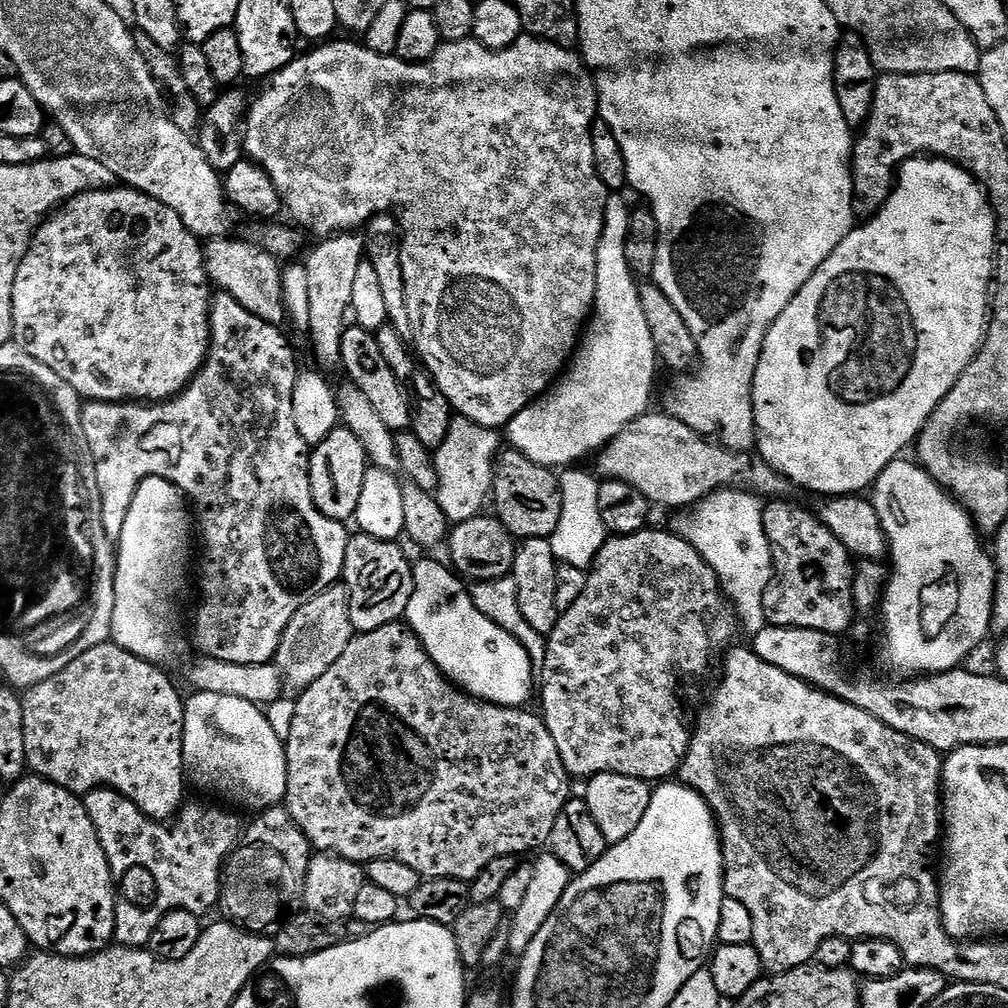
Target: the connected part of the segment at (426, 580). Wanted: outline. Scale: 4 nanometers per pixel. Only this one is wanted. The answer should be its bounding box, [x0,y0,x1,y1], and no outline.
[403,559,534,708]

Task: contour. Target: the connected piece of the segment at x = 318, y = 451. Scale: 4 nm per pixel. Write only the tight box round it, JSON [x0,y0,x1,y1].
[308,426,370,522]

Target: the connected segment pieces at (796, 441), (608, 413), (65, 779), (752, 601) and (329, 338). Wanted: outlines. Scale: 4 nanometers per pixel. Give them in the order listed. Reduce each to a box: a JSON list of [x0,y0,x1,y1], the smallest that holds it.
[[752,158,997,498],[506,195,658,470],[22,642,186,822],[678,488,772,634],[304,232,365,368]]

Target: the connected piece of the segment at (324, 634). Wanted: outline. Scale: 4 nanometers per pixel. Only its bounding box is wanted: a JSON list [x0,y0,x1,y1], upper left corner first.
[274,582,353,690]

